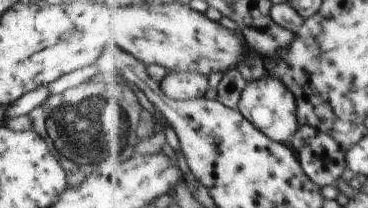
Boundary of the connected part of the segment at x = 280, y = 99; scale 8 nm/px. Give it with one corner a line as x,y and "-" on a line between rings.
275,75
265,76
257,82
250,83
243,93
239,109
245,114
245,118
251,120
255,126
260,127
265,134
268,134
269,138
277,142
291,144
293,137
299,132
300,118
297,95
293,94
283,80

